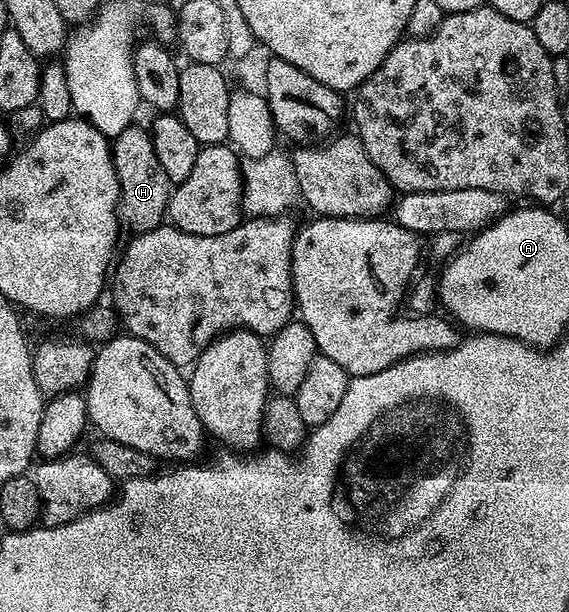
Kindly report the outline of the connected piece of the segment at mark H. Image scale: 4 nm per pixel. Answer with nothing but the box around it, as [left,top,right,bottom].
[111,125,173,235]

